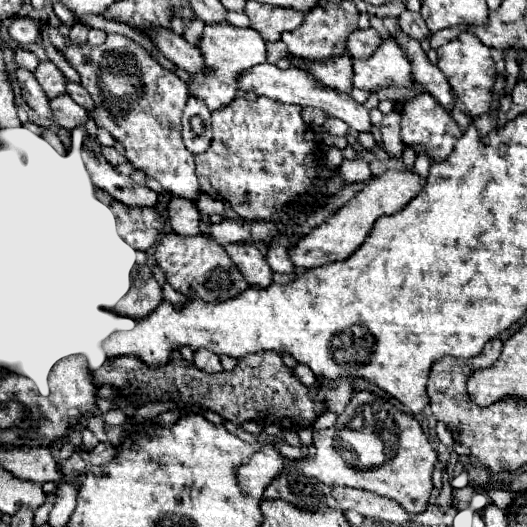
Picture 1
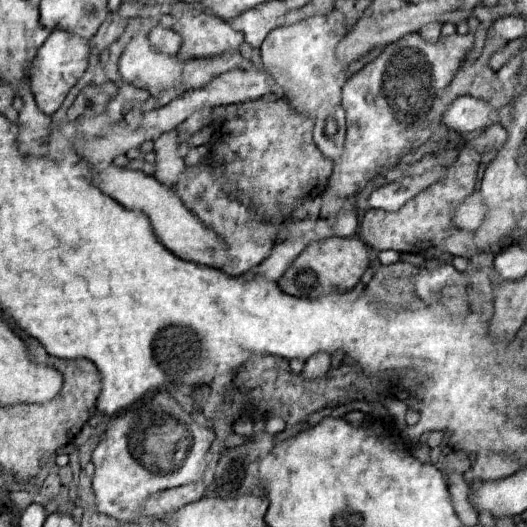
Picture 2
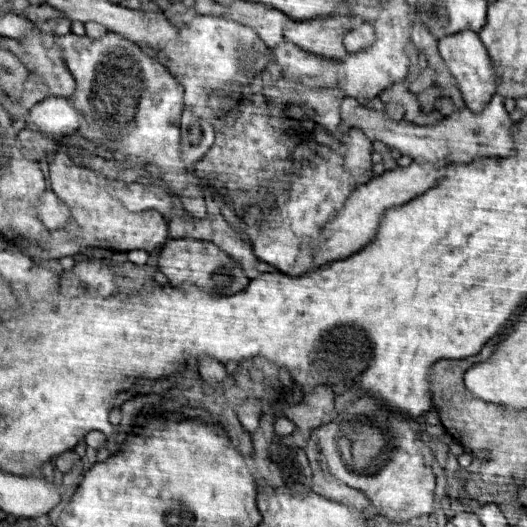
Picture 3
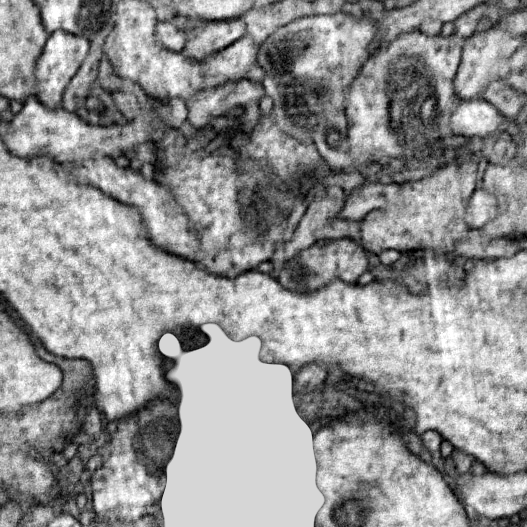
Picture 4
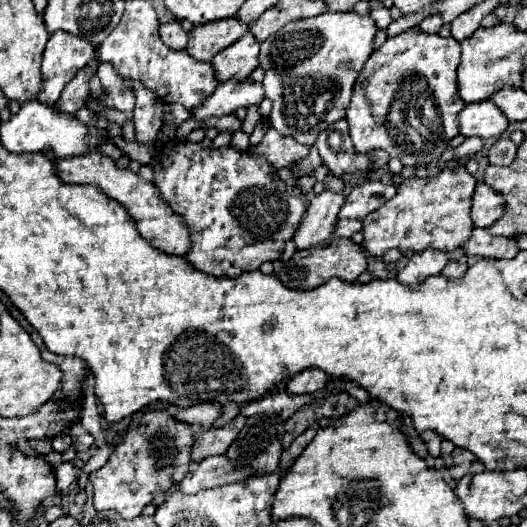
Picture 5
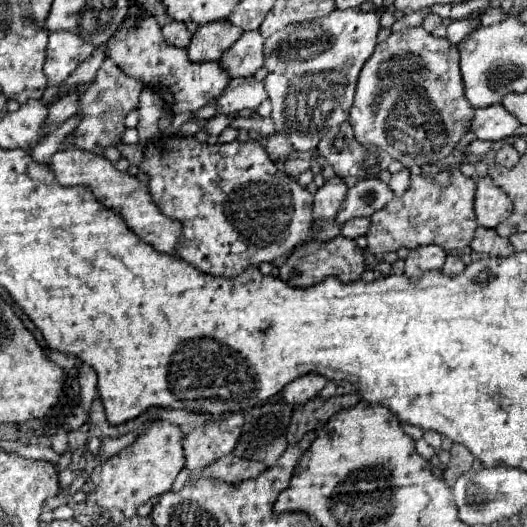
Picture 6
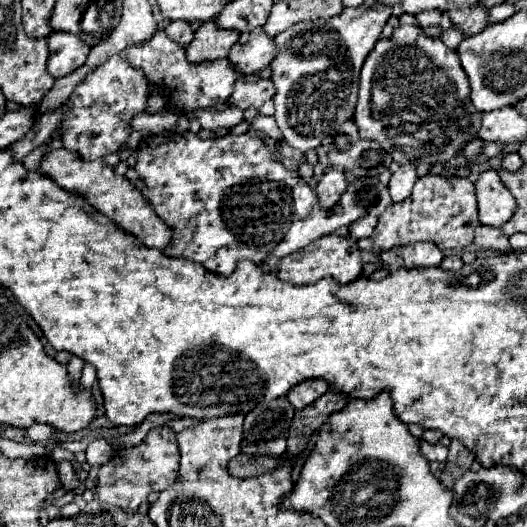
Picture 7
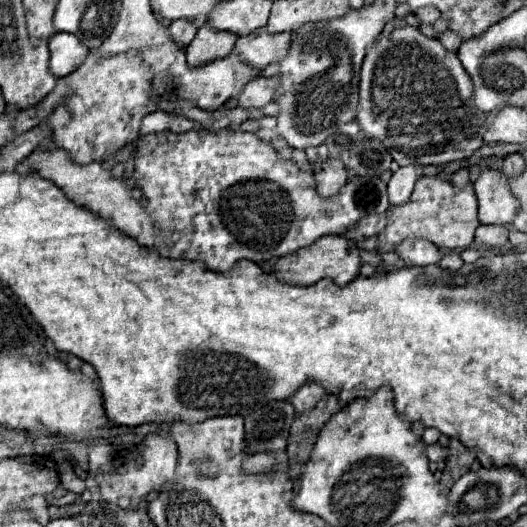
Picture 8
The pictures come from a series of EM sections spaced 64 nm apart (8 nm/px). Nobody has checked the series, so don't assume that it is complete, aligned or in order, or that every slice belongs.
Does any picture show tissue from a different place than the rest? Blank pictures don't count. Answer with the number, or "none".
none

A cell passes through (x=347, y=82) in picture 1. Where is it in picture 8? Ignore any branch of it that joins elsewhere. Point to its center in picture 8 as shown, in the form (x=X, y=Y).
(x=261, y=49)

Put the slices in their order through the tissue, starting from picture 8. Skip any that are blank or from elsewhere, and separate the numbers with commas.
8, 7, 6, 5, 4, 3, 2, 1

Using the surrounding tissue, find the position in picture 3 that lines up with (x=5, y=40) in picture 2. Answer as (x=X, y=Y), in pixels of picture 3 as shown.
(x=521, y=40)

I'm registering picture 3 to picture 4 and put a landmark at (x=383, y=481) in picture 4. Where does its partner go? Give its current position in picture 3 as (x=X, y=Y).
(x=143, y=481)

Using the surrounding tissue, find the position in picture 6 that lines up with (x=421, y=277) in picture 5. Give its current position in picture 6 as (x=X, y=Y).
(x=421, y=277)

